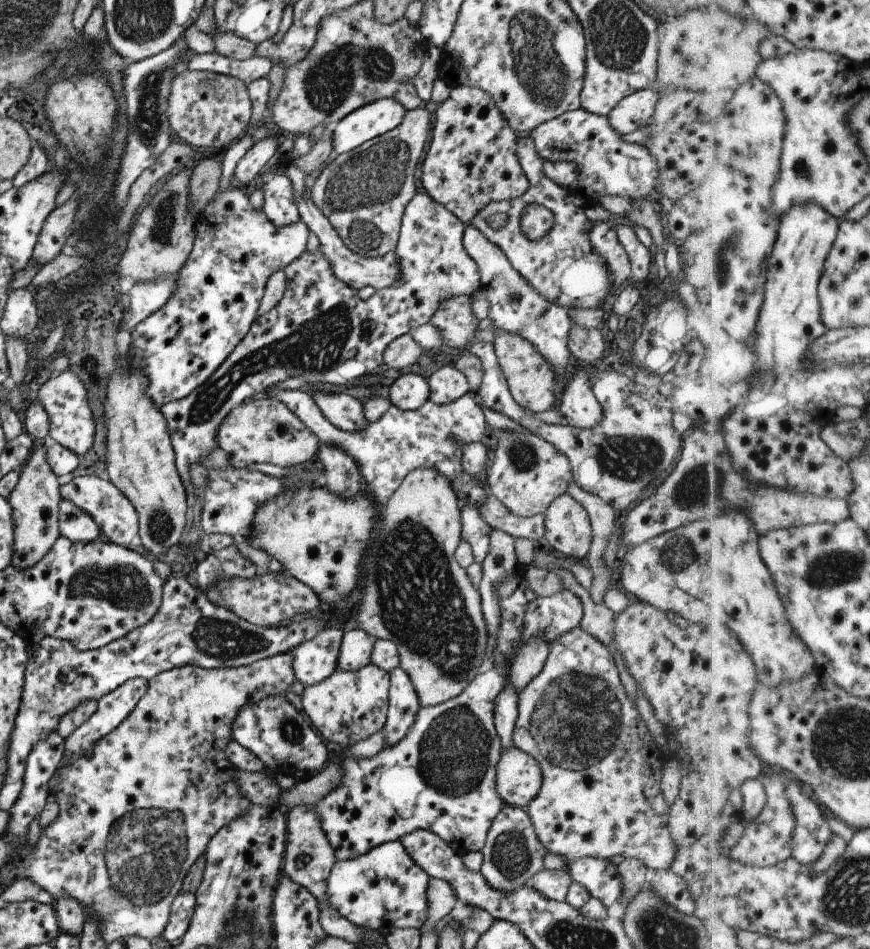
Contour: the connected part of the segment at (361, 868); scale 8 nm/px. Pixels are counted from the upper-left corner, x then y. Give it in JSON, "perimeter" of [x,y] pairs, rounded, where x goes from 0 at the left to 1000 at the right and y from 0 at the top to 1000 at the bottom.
{"perimeter":[[[455,885],[431,891],[413,903],[386,907],[377,923],[377,953],[413,977],[444,982],[485,978],[492,967],[490,937],[494,924]]]}

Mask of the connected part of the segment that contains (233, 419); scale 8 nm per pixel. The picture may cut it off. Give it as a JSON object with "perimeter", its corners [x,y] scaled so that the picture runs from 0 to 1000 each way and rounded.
{"perimeter":[[[308,417],[287,420],[269,429],[253,445],[248,455],[248,470],[257,474],[267,492],[280,493],[289,489],[309,488],[324,493],[359,490],[367,476],[366,459],[318,419]]]}

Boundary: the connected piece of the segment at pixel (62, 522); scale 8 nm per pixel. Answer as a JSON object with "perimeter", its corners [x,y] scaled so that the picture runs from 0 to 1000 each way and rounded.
{"perimeter":[[[74,526],[68,533],[68,556],[71,566],[98,572],[113,568],[116,560],[107,544]]]}

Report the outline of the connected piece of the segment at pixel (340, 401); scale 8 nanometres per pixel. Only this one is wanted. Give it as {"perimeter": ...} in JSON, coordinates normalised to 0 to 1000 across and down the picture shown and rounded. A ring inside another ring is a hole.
{"perimeter":[[[351,408],[377,445],[395,455],[414,455],[423,449],[417,427],[402,415],[372,413]]]}

